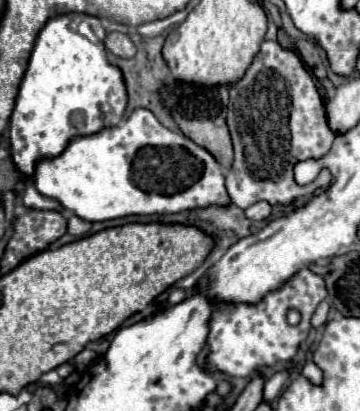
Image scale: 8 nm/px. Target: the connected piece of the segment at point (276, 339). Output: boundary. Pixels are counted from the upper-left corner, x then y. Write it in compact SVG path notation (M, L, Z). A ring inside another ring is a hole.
M302 267L282 287L270 291L254 305L214 301L208 333L210 367L226 373L228 377L248 377L260 367L274 365L278 361L290 361L296 355L300 343L308 337L310 317L327 294L324 279L318 279L316 273L308 271L308 267ZM290 309L296 309L302 315L302 321L294 327L286 321L286 313Z

